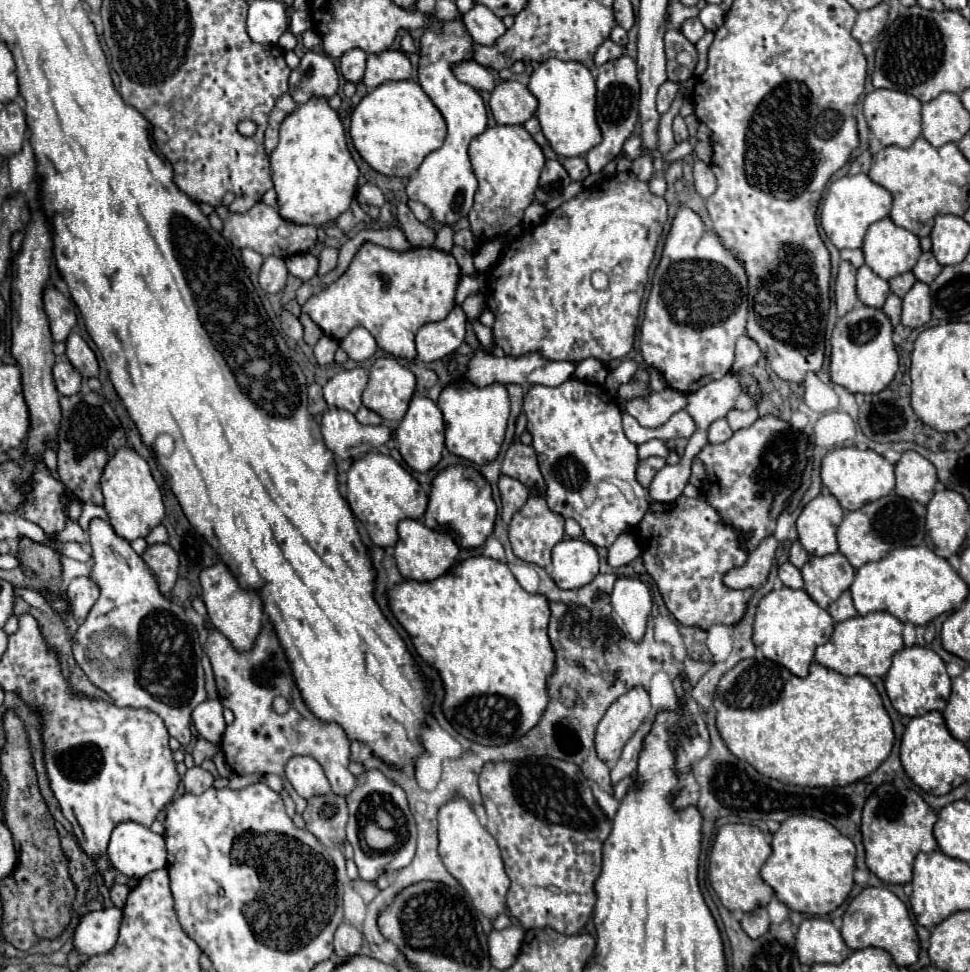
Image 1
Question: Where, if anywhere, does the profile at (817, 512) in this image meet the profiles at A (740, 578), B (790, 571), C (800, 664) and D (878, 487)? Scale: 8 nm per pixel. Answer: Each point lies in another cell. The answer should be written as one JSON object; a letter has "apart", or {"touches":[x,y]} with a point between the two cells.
{"A":"apart","B":"apart","C":"apart","D":{"touches":[836,499]}}

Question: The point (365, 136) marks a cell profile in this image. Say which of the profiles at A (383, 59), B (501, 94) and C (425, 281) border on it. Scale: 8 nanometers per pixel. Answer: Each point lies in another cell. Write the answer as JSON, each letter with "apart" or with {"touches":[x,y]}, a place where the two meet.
{"A":{"touches":[387,81]},"B":"apart","C":"apart"}

